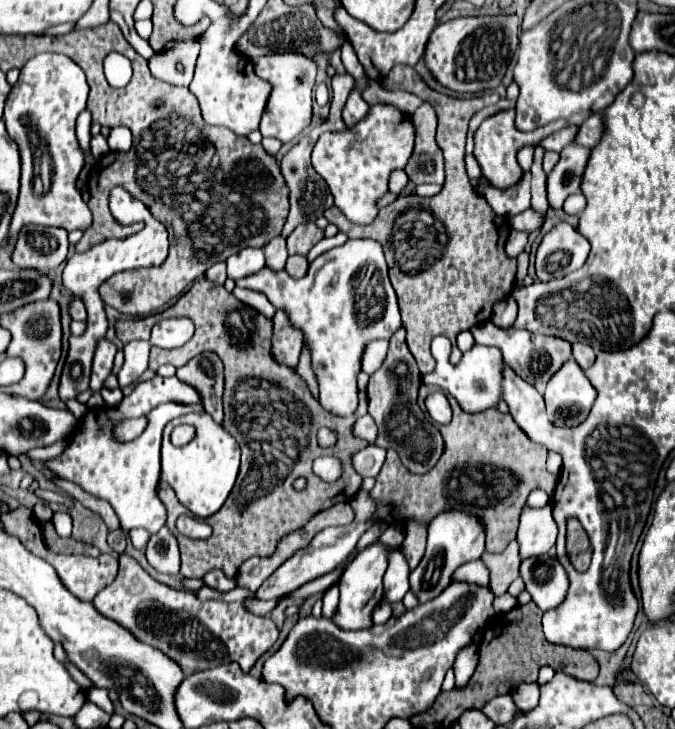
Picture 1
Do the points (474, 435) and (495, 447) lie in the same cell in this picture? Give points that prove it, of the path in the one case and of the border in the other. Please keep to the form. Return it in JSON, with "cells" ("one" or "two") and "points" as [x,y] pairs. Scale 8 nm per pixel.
{"cells":"one","points":[[486,437]]}

